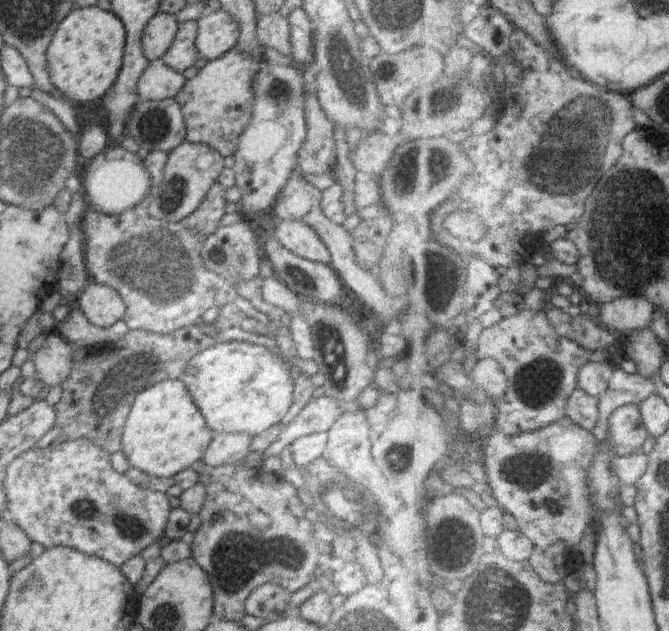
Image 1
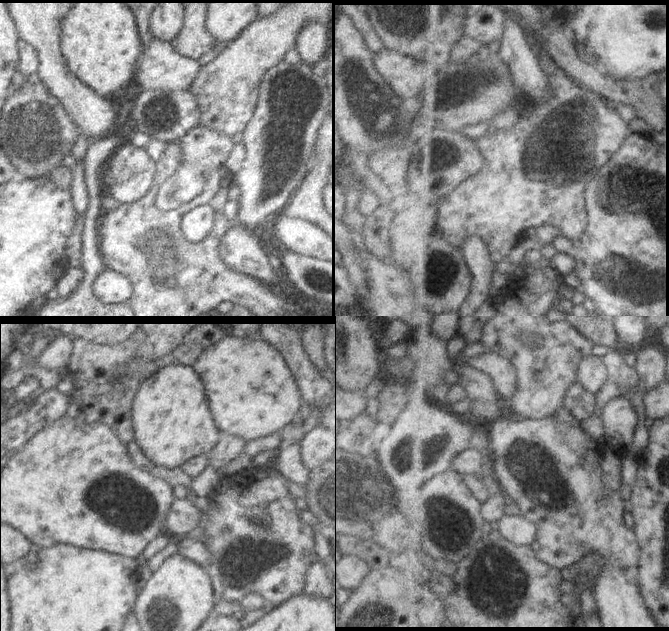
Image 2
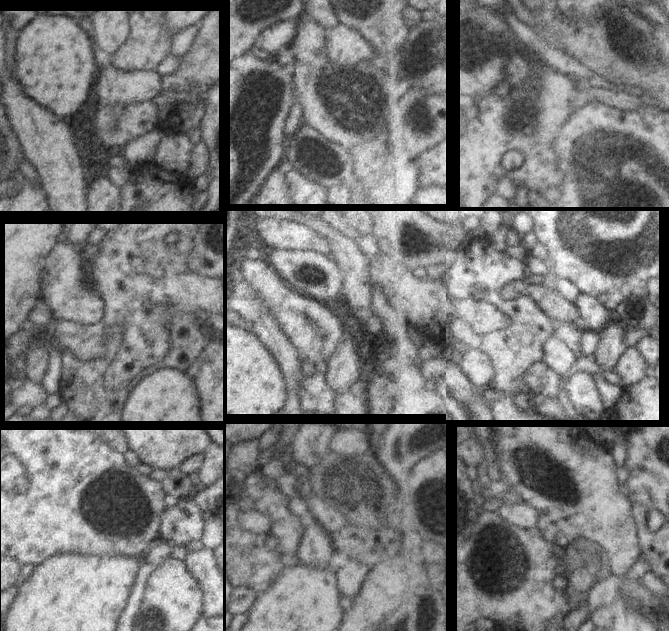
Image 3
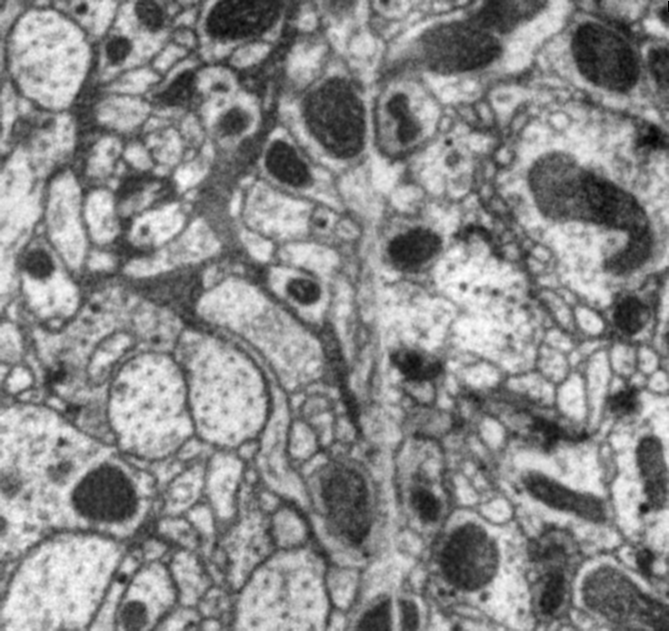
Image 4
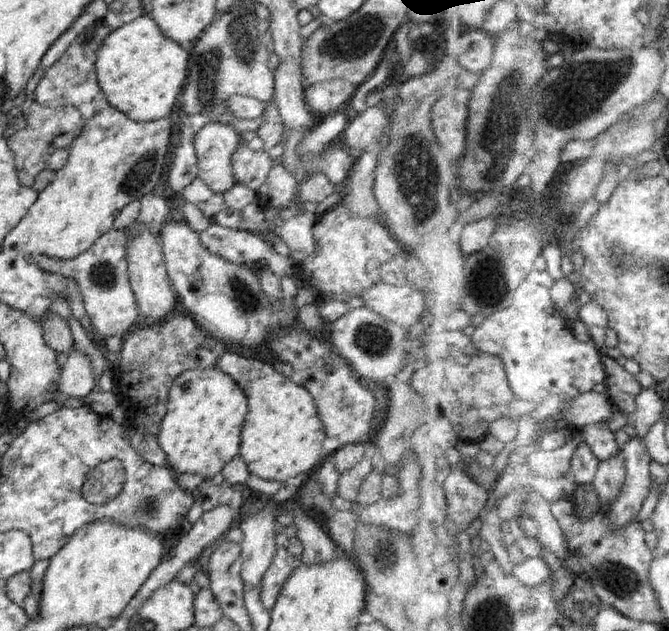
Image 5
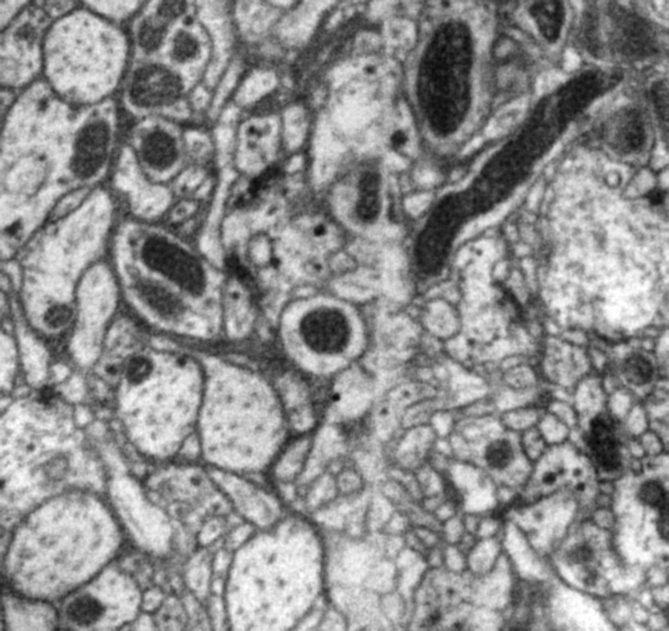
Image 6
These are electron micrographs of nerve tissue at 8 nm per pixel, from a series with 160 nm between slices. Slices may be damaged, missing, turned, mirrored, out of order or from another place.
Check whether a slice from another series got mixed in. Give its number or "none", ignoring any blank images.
none

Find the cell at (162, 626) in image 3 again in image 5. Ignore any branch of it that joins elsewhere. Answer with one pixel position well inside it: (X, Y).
(172, 609)

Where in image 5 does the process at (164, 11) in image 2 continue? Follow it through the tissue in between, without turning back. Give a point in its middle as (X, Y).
(184, 5)

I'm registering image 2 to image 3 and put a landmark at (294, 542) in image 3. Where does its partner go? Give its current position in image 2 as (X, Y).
(299, 551)

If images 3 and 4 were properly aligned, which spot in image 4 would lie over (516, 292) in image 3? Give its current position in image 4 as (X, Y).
(511, 296)

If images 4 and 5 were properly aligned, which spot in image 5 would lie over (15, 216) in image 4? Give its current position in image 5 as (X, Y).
(83, 225)

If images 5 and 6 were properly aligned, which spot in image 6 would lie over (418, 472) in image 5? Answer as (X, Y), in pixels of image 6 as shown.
(366, 454)

